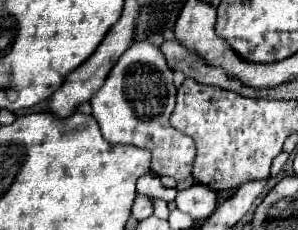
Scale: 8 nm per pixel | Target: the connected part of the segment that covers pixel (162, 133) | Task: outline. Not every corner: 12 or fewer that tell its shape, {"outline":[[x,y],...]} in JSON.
{"outline":[[135,42],[91,98],[107,142],[191,176],[195,142],[169,116],[177,88],[163,52]]}

